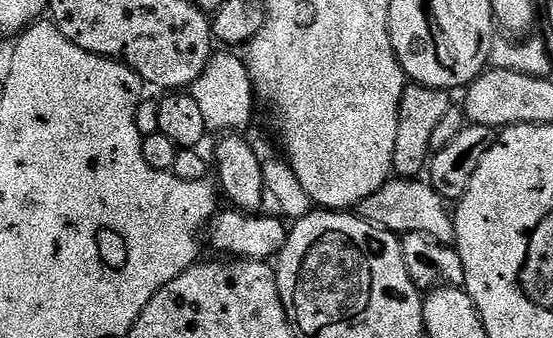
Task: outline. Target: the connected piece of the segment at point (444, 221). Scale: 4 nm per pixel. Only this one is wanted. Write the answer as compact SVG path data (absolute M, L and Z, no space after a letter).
M389 178L386 184L382 184L382 188L378 188L378 192L374 192L374 196L366 196L366 200L360 202L358 214L370 224L380 226L397 236L422 232L435 242L445 244L451 243L456 237L449 203L432 187L431 181L420 178Z

